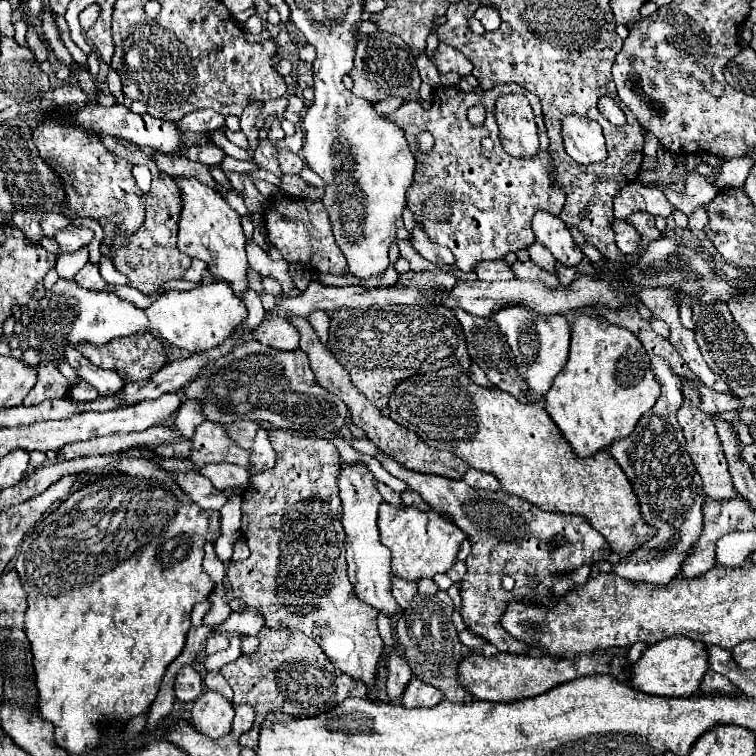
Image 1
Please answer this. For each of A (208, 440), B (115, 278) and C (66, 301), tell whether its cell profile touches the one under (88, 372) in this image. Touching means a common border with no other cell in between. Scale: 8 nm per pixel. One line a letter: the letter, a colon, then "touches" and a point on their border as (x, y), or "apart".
A: apart
B: apart
C: touches (64, 351)

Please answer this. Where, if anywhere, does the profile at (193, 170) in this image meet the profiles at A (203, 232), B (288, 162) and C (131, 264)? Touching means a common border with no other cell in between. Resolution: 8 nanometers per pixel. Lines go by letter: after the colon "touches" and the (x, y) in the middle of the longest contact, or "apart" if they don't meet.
A: touches (200, 182)
B: apart
C: touches (163, 171)

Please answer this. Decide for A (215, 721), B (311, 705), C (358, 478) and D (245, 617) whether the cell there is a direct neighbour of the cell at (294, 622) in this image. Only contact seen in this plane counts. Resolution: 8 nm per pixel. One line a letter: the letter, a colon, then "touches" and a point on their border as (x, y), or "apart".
A: apart
B: touches (323, 653)
C: touches (344, 547)
D: touches (259, 613)

